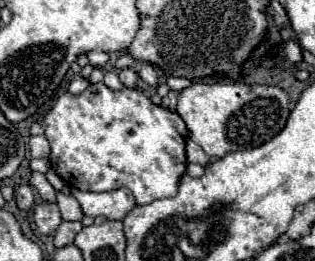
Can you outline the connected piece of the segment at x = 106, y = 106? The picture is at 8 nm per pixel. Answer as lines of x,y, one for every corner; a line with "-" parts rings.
94,83
80,95
64,93
58,97
50,112
40,123
50,143
50,163
54,171
70,185
82,191
112,191
126,187
132,191
136,205
148,205
150,201
174,197
178,193
180,177
186,171
186,139
188,129
178,113
154,105
138,89
112,91
104,83

